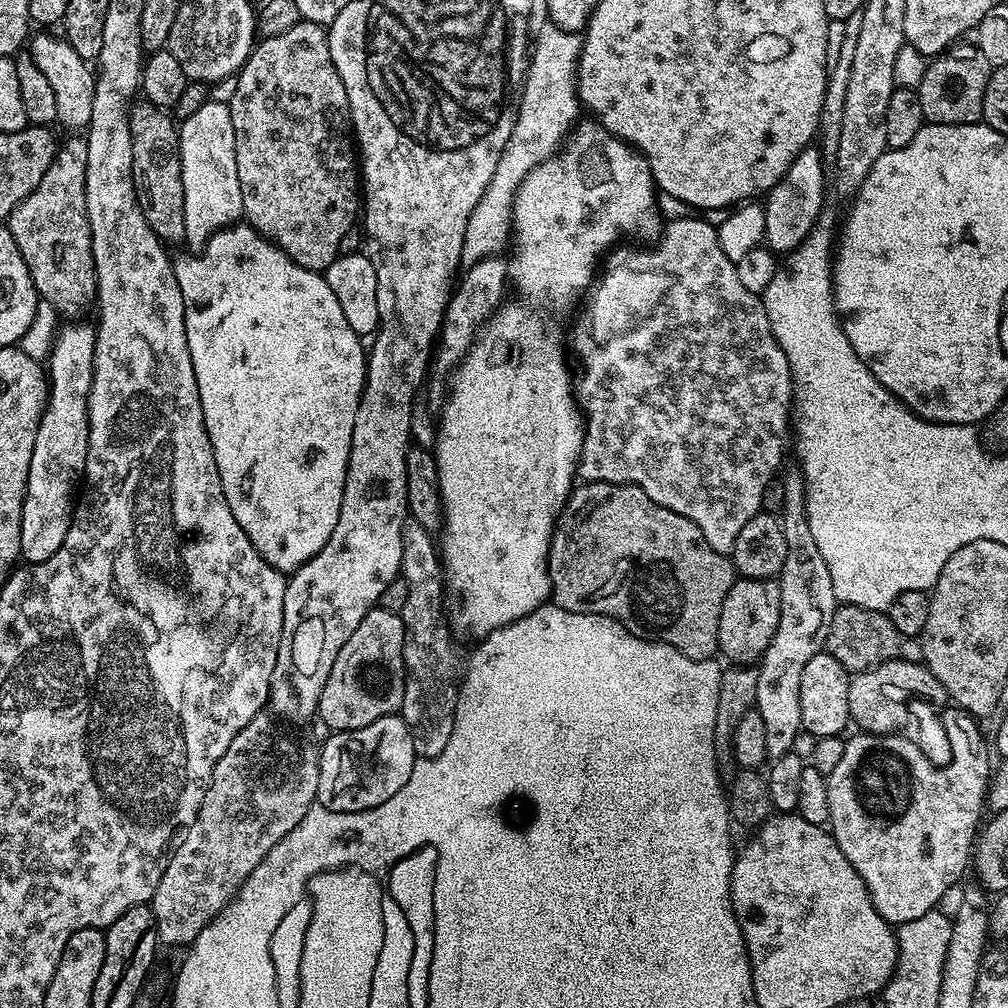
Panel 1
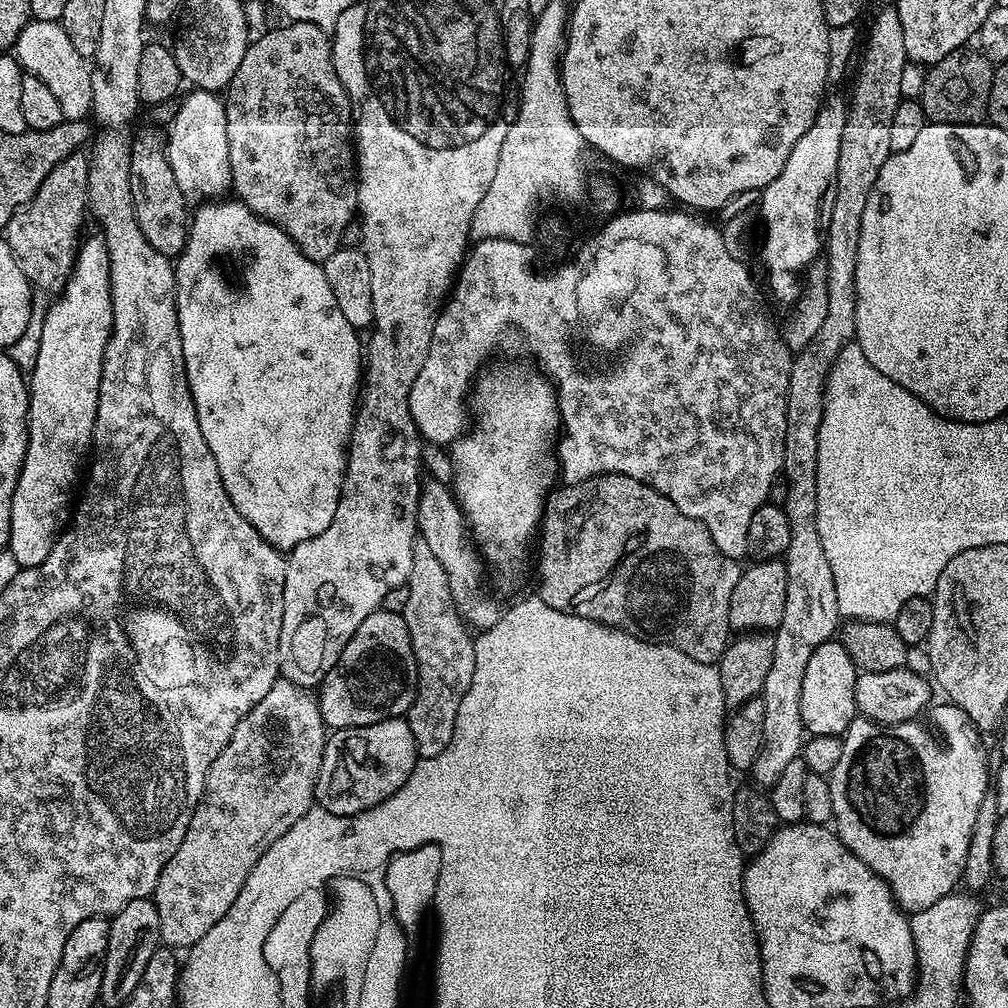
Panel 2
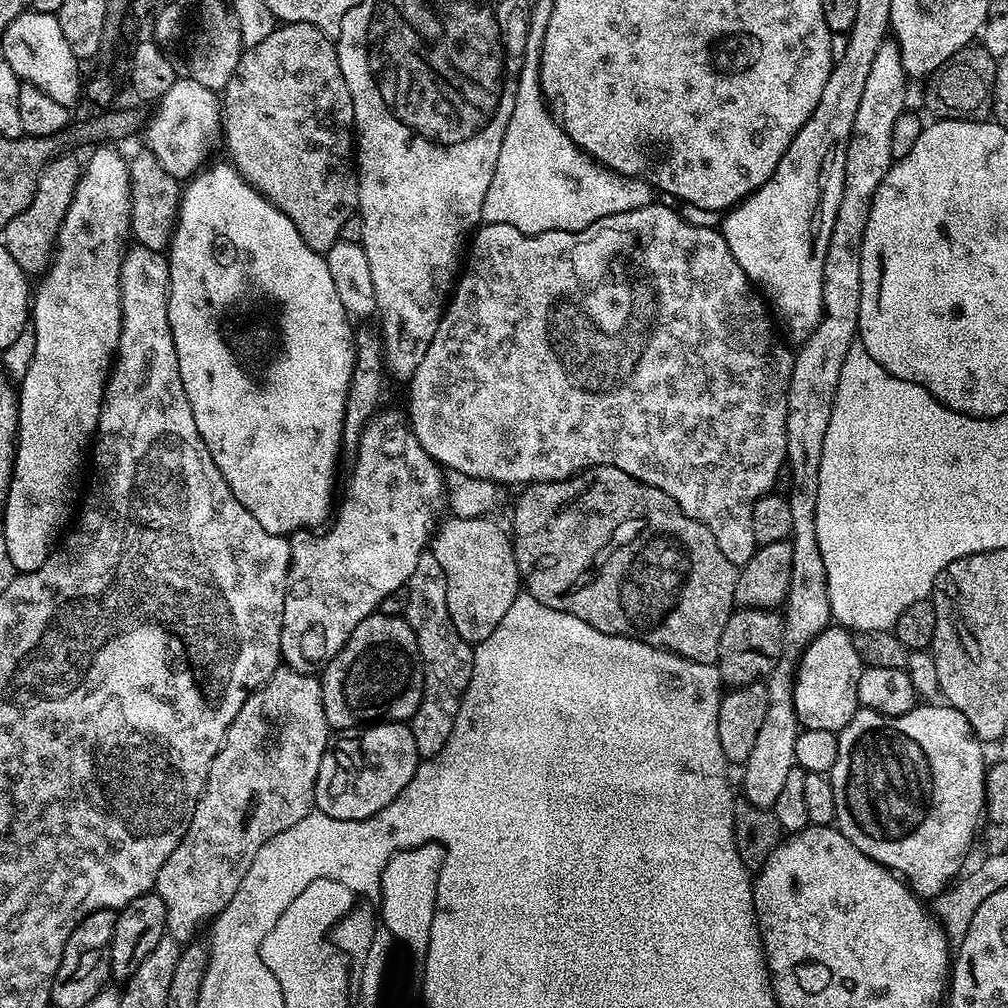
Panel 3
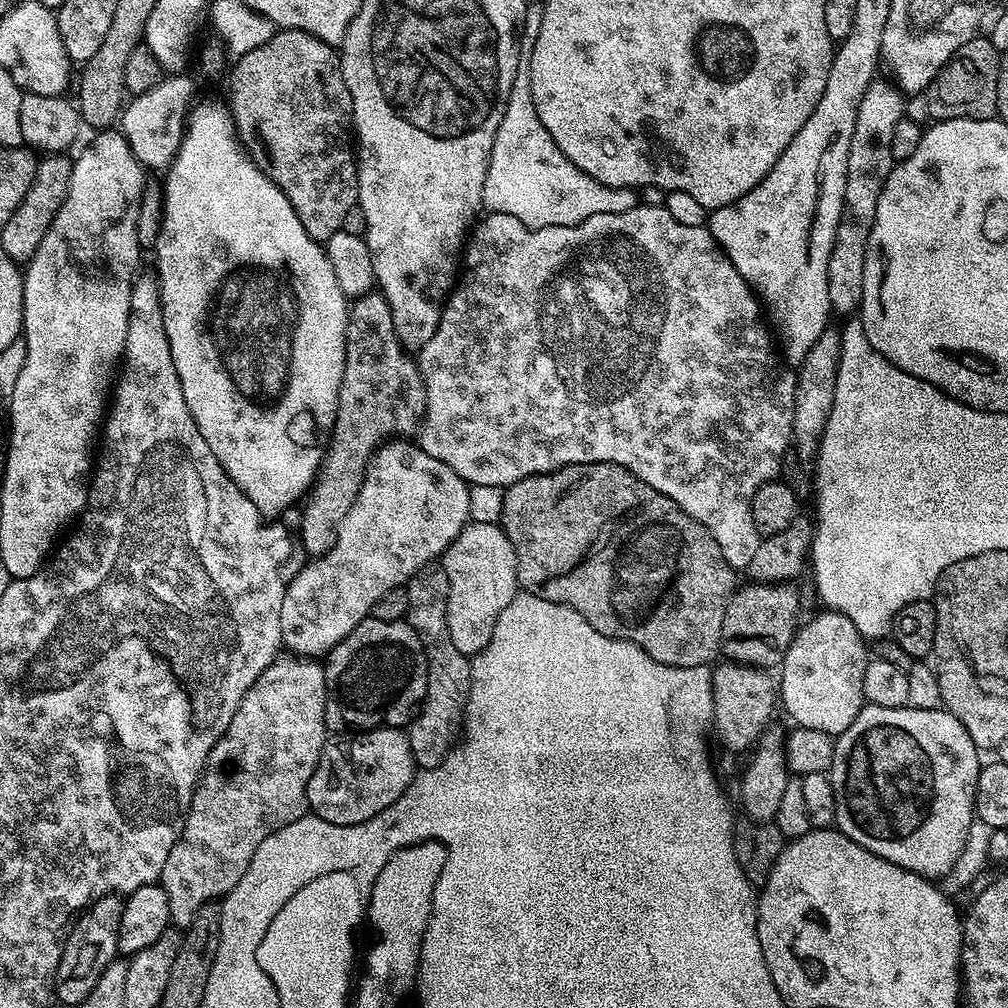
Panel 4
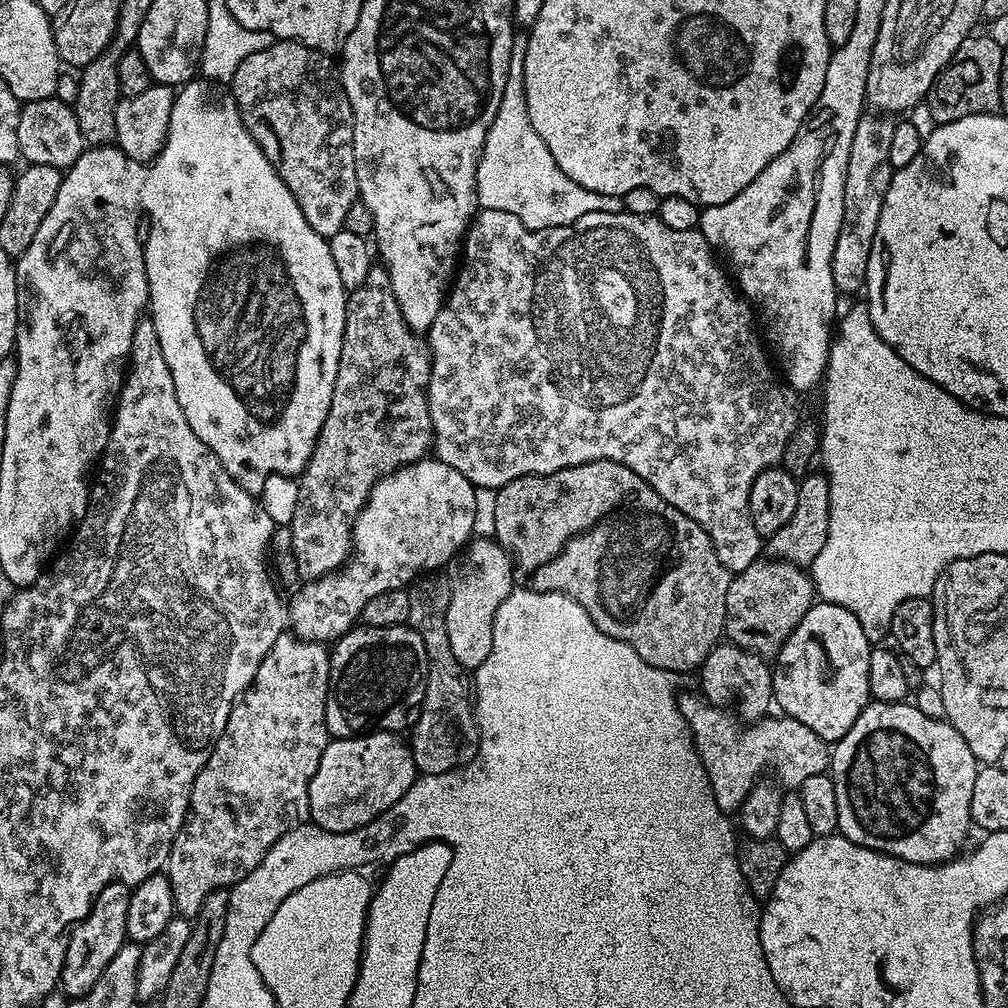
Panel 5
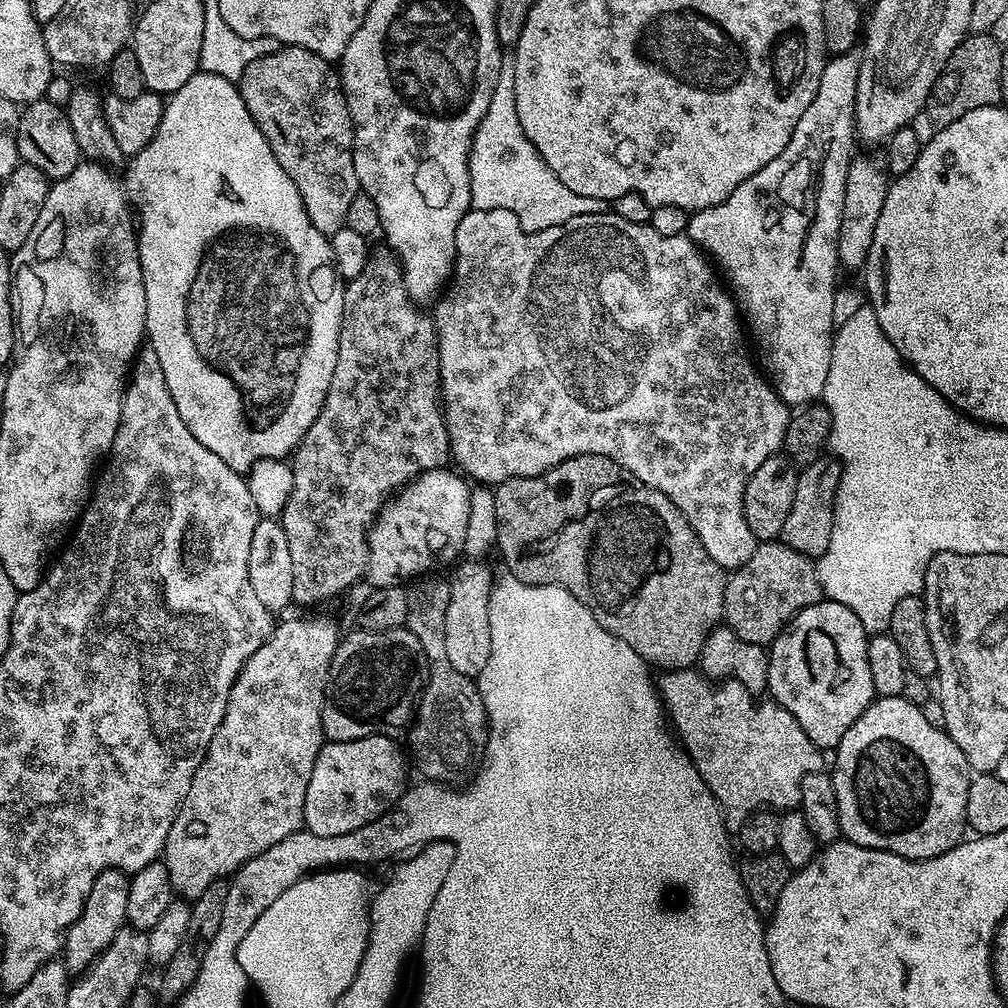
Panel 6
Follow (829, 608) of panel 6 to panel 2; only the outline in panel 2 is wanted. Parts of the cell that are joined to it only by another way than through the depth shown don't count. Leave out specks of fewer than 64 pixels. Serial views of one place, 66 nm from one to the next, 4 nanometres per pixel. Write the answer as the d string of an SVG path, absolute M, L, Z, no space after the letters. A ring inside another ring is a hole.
M833 638L814 654L810 654L810 663L806 665L806 674L802 678L802 722L805 733L813 736L843 737L852 720L857 719L856 678L858 669L839 639Z

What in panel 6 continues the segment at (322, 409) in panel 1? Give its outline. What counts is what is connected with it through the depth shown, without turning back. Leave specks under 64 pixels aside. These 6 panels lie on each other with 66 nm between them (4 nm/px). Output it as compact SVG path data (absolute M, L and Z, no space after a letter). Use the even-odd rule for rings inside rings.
M197 70L190 78L190 82L186 82L186 86L182 86L177 92L171 93L171 95L167 97L164 113L160 119L160 126L154 138L143 151L134 157L134 160L135 163L140 163L140 184L144 187L140 192L138 243L140 245L142 278L146 286L146 312L148 322L146 338L154 352L158 354L158 362L162 362L162 372L166 374L166 384L170 390L170 398L174 398L174 406L178 406L178 414L182 418L182 422L186 422L190 434L194 434L194 438L198 438L198 442L202 442L202 446L206 446L206 450L218 454L218 458L222 458L222 462L226 462L226 466L230 466L235 472L241 474L247 473L252 467L252 464L258 462L260 459L281 459L287 457L289 453L299 447L300 441L310 430L311 424L318 418L319 412L323 408L324 400L331 390L331 378L334 376L335 363L338 362L339 330L340 323L344 320L344 290L346 284L341 277L336 275L336 265L332 262L332 245L329 237L322 235L314 226L314 222L310 222L310 214L306 212L306 206L302 202L302 194L298 192L298 186L288 177L286 170L284 170L278 162L278 158L270 146L270 142L264 137L260 127L254 122L254 118L250 114L246 102L240 96L239 87L237 87L233 81L222 78L218 74L210 74L209 72Z

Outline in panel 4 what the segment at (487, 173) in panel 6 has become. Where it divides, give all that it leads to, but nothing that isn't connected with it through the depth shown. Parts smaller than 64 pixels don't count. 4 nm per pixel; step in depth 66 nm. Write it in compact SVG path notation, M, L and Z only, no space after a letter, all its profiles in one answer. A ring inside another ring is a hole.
M520 71L510 94L506 114L494 140L484 196L534 196L544 200L544 210L558 214L558 222L546 222L550 226L574 226L594 218L594 214L622 214L637 207L637 193L631 188L611 188L578 170L562 150L550 138L546 126L538 118L538 110L532 101L532 83L527 71Z

